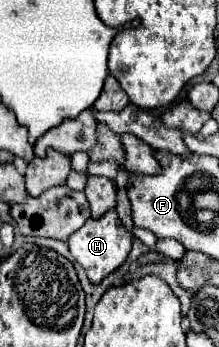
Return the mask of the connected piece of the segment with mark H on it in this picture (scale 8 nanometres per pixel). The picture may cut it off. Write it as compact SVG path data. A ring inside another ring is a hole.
M108 210L98 220L88 218L86 224L68 238L66 244L72 252L72 256L76 258L76 262L86 270L90 282L100 284L102 278L106 278L110 272L120 268L124 264L124 260L128 258L130 248L132 248L132 234L122 226L118 214L114 210Z

